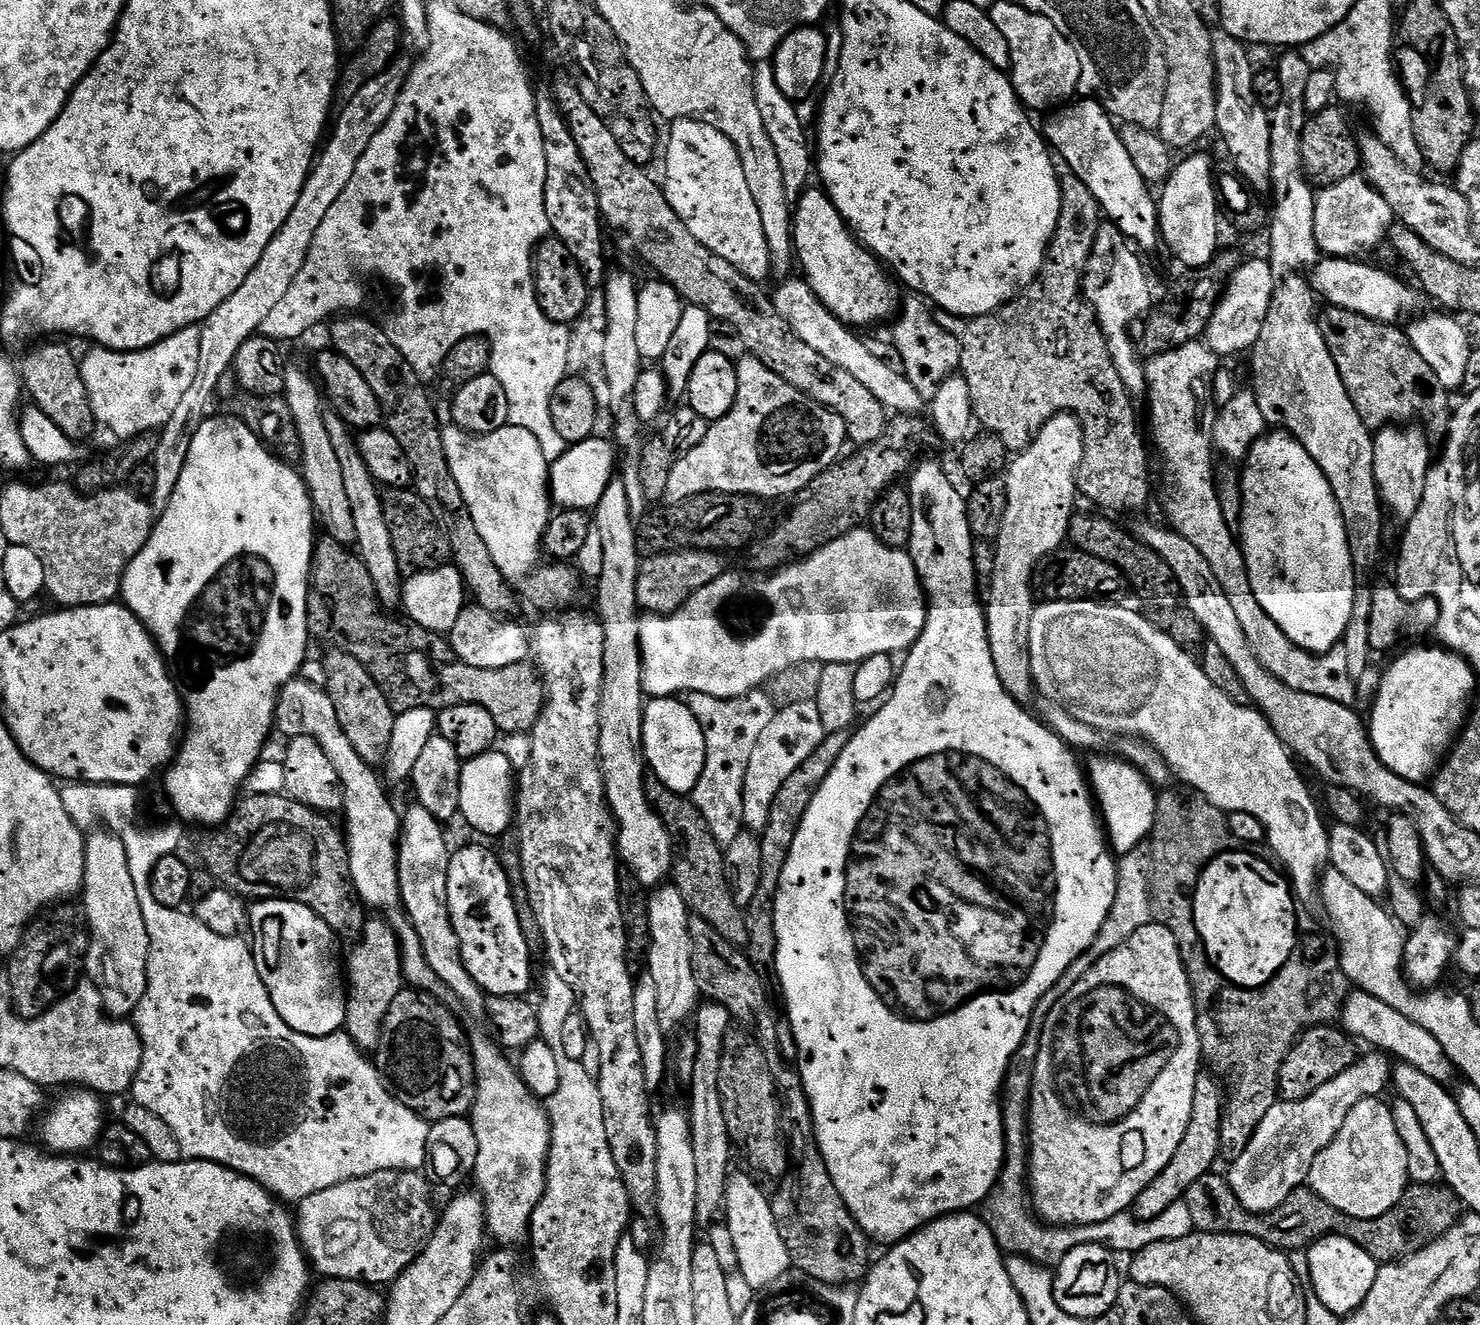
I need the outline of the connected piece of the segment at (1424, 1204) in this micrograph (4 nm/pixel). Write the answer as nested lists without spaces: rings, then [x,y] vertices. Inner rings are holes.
[[[1209,1174],[1198,1178],[1198,1182],[1194,1182],[1194,1186],[1190,1186],[1190,1190],[1186,1190],[1182,1202],[1190,1208],[1193,1229],[1197,1232],[1225,1232],[1231,1236],[1258,1238],[1264,1244],[1268,1244],[1272,1248],[1279,1248],[1285,1254],[1307,1249],[1324,1236],[1345,1236],[1350,1242],[1362,1246],[1362,1250],[1366,1250],[1366,1254],[1370,1254],[1370,1258],[1374,1258],[1377,1265],[1395,1264],[1403,1262],[1407,1256],[1418,1254],[1426,1246],[1433,1244],[1439,1236],[1450,1231],[1462,1215],[1460,1200],[1451,1188],[1440,1182],[1435,1184],[1412,1184],[1405,1188],[1402,1198],[1397,1204],[1390,1210],[1386,1210],[1386,1214],[1382,1214],[1373,1220],[1350,1218],[1346,1214],[1342,1214],[1307,1186],[1299,1188],[1294,1194],[1290,1194],[1290,1198],[1286,1198],[1286,1202],[1282,1202],[1282,1206],[1278,1206],[1274,1211],[1253,1214],[1246,1211],[1238,1202],[1238,1198],[1228,1184],[1227,1179],[1223,1175],[1216,1175]]]

